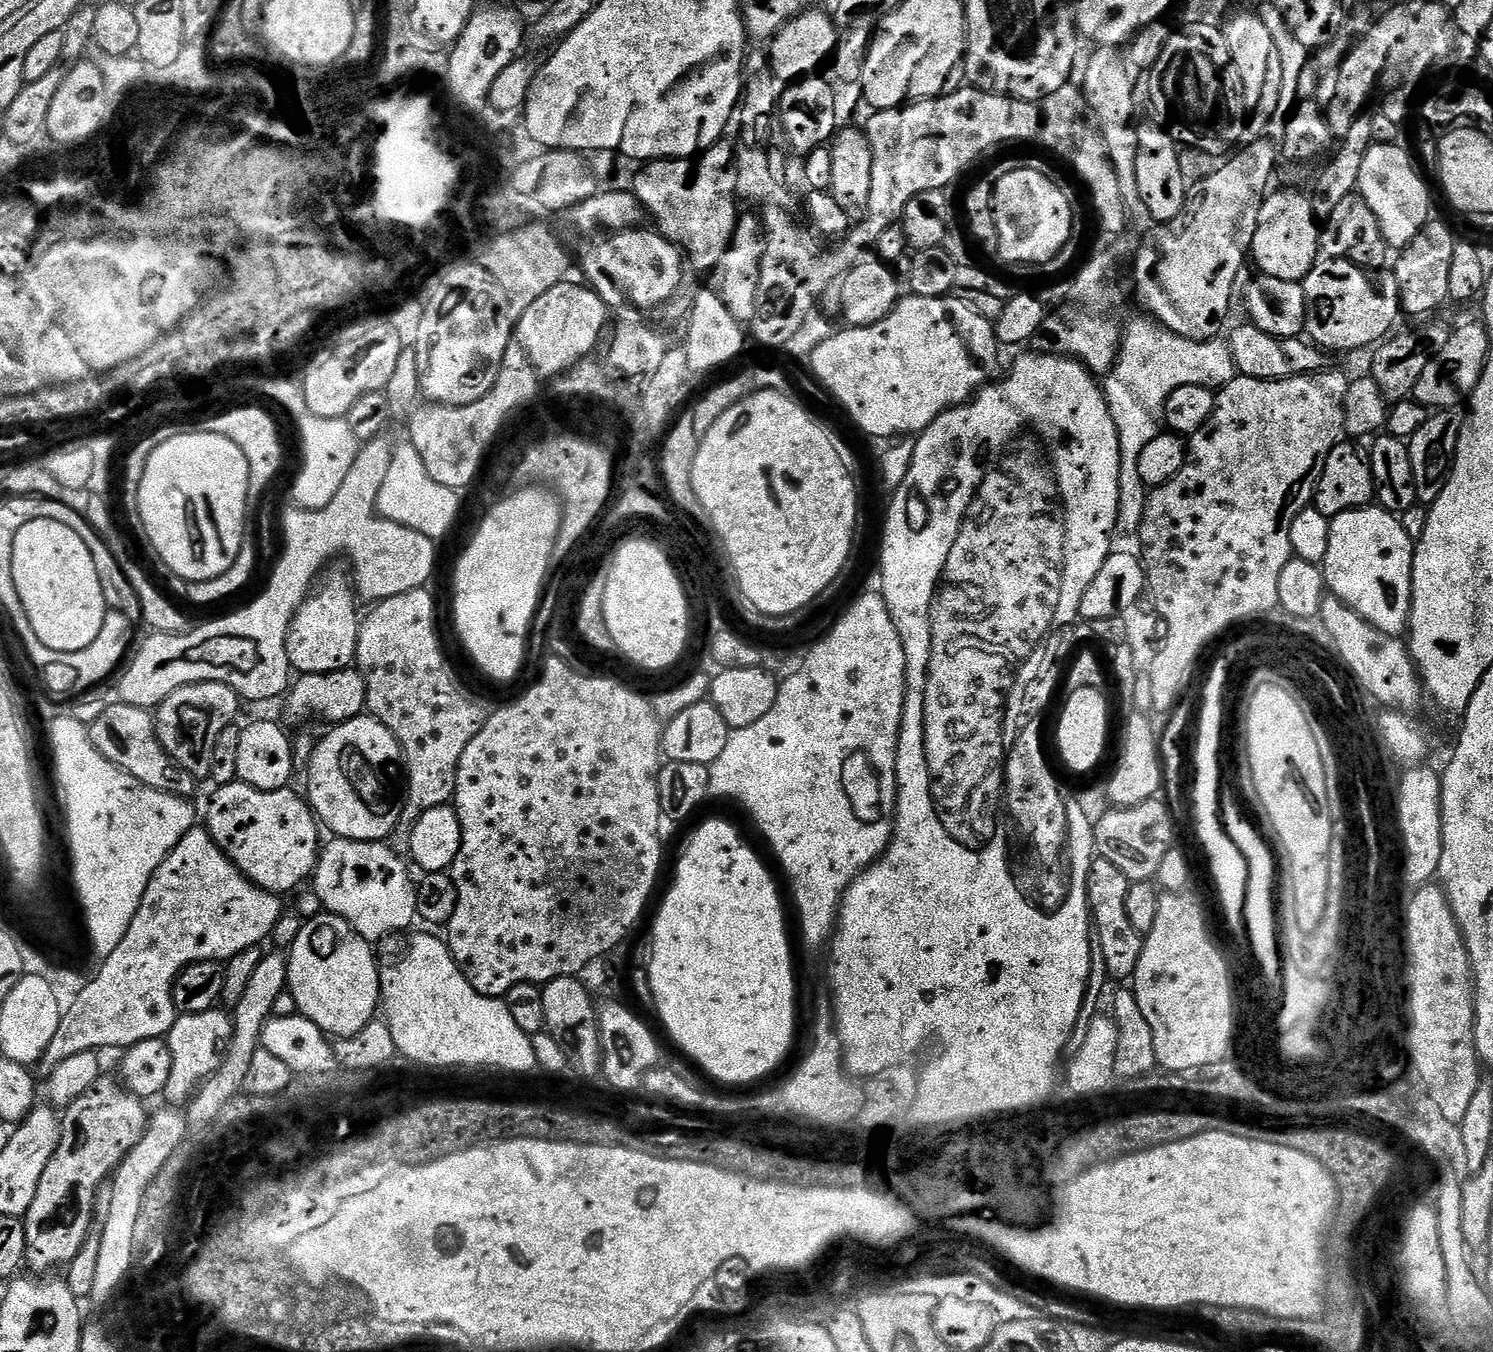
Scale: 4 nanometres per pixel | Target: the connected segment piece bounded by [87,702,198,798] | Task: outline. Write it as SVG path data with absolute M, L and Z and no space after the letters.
M113 702L93 718L92 724L90 720L87 729L90 742L94 742L94 750L98 750L106 762L114 762L114 766L138 782L171 796L192 798L195 794L198 781L186 770L179 768L170 754L166 754L162 742L158 742L156 717L149 709Z

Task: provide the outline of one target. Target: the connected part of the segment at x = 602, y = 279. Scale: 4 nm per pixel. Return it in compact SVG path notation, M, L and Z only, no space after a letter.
M629 230L605 235L604 240L592 244L580 256L580 268L584 271L583 279L587 287L603 298L609 309L616 310L629 300L640 308L656 308L667 305L681 291L680 283L684 280L686 260L676 245L670 243L659 231L644 232L645 230Z

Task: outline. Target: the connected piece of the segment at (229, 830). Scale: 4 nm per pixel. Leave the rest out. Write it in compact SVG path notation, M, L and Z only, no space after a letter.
M239 782L219 785L215 791L208 804L208 833L246 879L266 892L285 894L294 891L304 879L305 883L315 873L316 862L322 851L321 829L307 799L301 793L299 796L292 792L291 787L267 792Z

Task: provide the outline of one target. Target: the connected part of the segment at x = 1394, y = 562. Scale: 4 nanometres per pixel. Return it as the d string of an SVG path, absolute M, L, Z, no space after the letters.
M1379 506L1355 508L1331 517L1330 550L1322 565L1327 591L1358 613L1366 622L1386 634L1399 637L1407 629L1412 614L1412 554L1414 542L1402 530L1399 515Z

